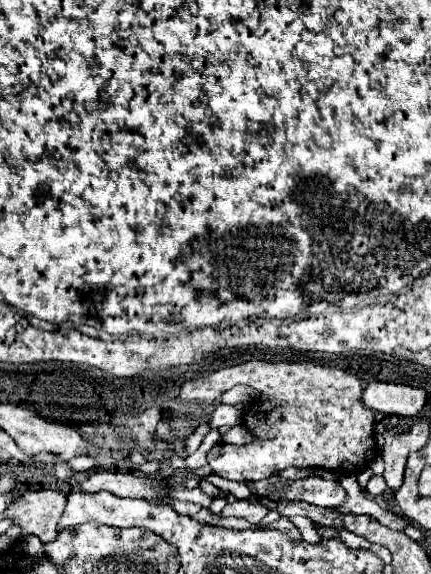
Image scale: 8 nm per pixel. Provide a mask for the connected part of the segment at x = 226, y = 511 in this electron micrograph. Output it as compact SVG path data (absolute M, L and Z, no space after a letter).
M237 500L233 504L227 504L223 508L223 516L237 516L237 518L245 518L253 524L259 524L265 516L269 514L269 508L251 500Z

